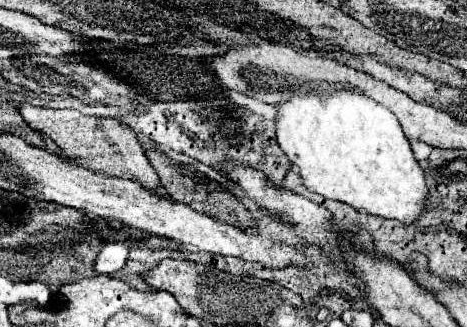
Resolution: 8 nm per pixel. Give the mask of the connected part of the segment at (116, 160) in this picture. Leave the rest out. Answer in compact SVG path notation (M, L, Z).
M23 105L21 109L23 119L35 129L41 131L43 135L51 137L69 159L75 159L79 165L87 167L93 173L105 173L109 177L121 177L121 179L131 179L141 183L147 191L155 193L157 197L167 197L165 189L161 187L159 175L147 161L141 145L137 143L135 133L121 125L115 119L103 119L103 117L85 117L79 111L73 109L45 109L45 107L33 107L33 105Z

